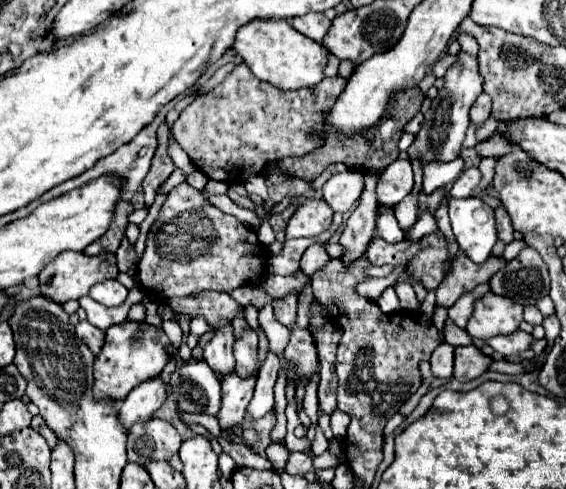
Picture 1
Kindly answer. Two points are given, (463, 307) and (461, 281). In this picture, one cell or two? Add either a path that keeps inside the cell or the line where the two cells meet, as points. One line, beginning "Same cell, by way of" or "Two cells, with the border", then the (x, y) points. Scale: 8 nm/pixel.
Two cells, with the border (448, 309), (462, 295), (471, 293), (482, 283), (488, 283)

